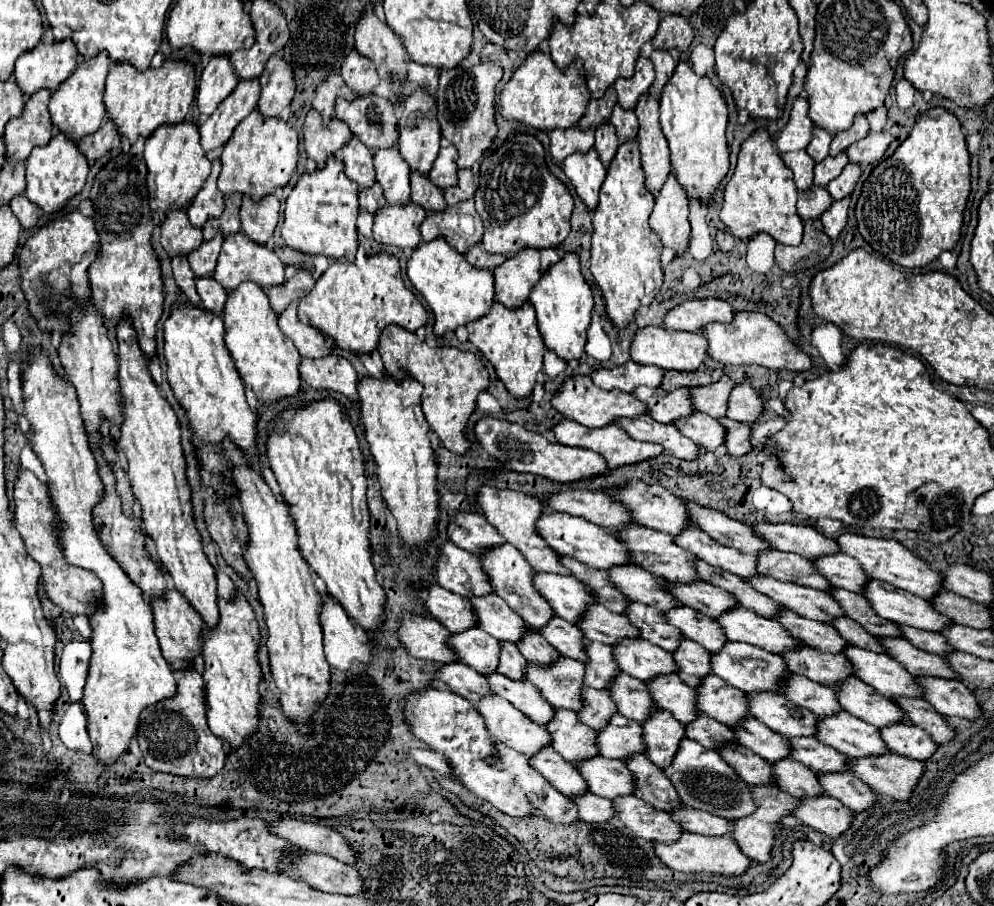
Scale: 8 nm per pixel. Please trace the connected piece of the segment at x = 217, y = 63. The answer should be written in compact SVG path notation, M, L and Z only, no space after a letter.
M214 56L202 70L196 104L202 116L210 116L218 104L236 88L238 76L228 56Z

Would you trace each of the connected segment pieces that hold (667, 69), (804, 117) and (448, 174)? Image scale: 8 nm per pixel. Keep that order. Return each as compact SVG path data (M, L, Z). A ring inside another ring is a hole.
M654 50L650 54L650 60L652 60L654 68L656 68L654 94L658 96L658 92L662 92L662 84L666 84L666 80L670 80L670 72L674 72L674 68L676 68L676 60L666 50Z
M804 96L794 98L790 118L786 126L776 134L776 146L780 152L790 152L790 150L802 150L810 142L810 126L814 122L808 118L808 102Z
M448 144L446 148L440 148L440 154L430 170L430 180L440 186L440 188L450 188L456 184L456 160L458 160L458 150L454 144Z

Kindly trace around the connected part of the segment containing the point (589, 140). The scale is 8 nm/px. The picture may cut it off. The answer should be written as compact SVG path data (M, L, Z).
M580 126L550 132L550 154L554 162L562 162L574 152L586 152L594 146L594 128L582 130Z

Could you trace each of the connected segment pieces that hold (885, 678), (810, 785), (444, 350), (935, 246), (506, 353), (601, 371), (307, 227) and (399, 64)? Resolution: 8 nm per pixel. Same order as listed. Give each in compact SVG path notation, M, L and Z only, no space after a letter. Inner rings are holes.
M846 646L842 654L850 662L854 676L870 684L878 694L886 698L922 696L922 690L914 684L914 676L910 676L906 668L902 668L902 664L898 664L890 656L870 652L858 646Z
M792 758L772 762L772 780L774 786L790 796L822 794L822 788L818 788L818 780L814 780L814 772Z
M388 324L384 328L378 342L378 352L382 354L386 372L396 376L398 370L404 368L412 378L416 378L424 386L422 410L430 428L440 436L442 444L448 450L464 454L470 446L464 438L466 422L474 412L478 392L488 388L488 370L484 368L482 360L472 352L464 352L450 346L430 348L414 332L408 332L406 328L400 328L396 324Z
M936 106L920 114L896 152L870 172L856 204L858 232L890 262L918 268L956 246L968 196L970 154L964 132L950 110Z
M494 302L486 316L466 324L468 340L492 362L498 378L504 382L506 390L516 398L526 398L532 394L536 384L536 374L542 370L544 342L536 328L536 312L530 302L520 308L506 308L500 302Z
M628 360L622 366L616 368L594 368L590 378L596 386L604 390L622 390L622 392L632 392L638 386L650 386L656 388L660 386L664 376L664 370L658 366L642 366L632 360Z
M330 156L324 168L302 174L286 198L282 238L294 250L302 250L306 254L326 254L330 258L346 258L348 262L354 262L358 246L358 208L358 184L344 174L344 162L336 156Z
M366 6L364 16L356 24L356 50L368 56L378 74L406 78L406 60L400 38L382 22L372 6Z

